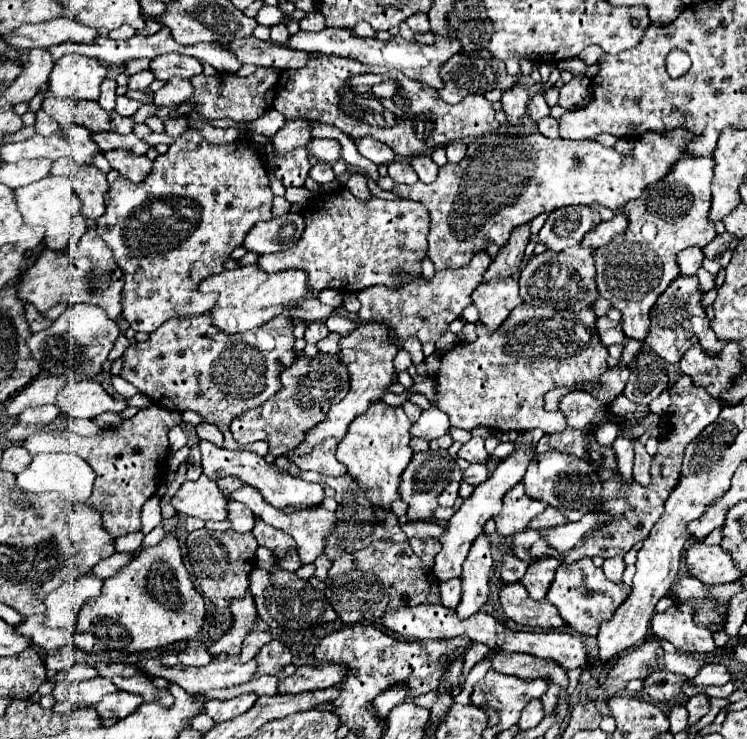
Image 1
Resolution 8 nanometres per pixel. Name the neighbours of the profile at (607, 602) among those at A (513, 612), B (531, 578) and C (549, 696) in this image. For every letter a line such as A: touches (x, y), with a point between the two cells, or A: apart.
A: touches (556, 610)
B: touches (552, 580)
C: apart

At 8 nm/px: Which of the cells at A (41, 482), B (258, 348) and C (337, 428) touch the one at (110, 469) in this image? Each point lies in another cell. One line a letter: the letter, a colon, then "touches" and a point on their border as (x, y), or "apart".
A: touches (92, 470)
B: touches (166, 408)
C: apart

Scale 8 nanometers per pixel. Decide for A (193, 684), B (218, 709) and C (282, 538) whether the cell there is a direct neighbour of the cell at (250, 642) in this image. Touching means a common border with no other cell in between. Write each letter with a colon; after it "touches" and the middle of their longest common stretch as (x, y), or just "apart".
A: touches (242, 663)
B: apart
C: apart

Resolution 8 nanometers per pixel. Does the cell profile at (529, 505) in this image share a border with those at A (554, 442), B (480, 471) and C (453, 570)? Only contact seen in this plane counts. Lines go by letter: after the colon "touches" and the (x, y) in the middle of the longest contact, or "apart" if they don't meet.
A: apart
B: apart
C: touches (504, 495)

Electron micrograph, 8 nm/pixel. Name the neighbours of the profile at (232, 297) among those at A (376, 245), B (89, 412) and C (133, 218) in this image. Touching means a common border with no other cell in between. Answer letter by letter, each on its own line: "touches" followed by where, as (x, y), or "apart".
A: touches (287, 270)
B: apart
C: touches (210, 291)

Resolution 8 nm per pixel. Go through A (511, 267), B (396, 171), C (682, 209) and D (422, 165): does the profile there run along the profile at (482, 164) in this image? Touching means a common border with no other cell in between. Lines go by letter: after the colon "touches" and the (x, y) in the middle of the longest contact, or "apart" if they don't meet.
A: touches (512, 230)
B: touches (408, 183)
C: touches (653, 183)
D: touches (433, 180)

